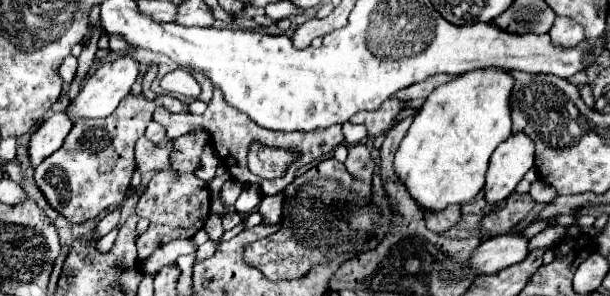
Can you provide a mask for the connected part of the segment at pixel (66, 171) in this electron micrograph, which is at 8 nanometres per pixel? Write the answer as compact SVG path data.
M162 94L156 100L146 100L144 96L126 96L120 106L108 118L92 120L78 118L66 136L66 142L60 150L50 154L36 168L36 184L60 214L70 222L84 222L96 218L110 206L118 206L124 200L124 194L130 186L130 178L136 170L134 146L138 138L144 136L148 122L152 120L156 108L166 108L174 114L188 112L188 106L178 98Z

